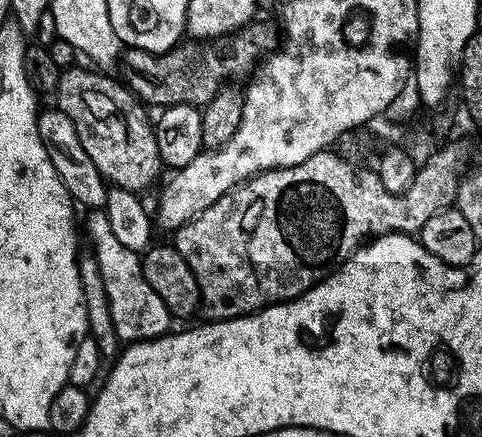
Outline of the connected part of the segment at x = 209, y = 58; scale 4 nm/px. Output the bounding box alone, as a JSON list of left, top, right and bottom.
[121,22,281,109]

